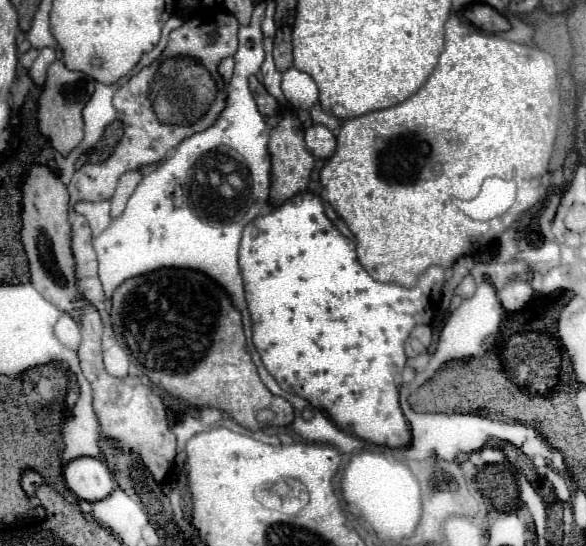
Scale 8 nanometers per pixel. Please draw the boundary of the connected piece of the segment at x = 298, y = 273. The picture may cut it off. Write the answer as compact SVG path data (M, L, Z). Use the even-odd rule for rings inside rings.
M299 193L291 199L287 199L281 207L277 207L275 211L255 217L245 229L243 229L243 237L241 237L241 249L239 249L239 267L241 267L241 275L243 275L243 283L245 283L245 299L251 311L251 319L253 319L253 343L261 355L261 361L265 365L265 369L275 377L275 381L293 395L299 395L303 399L307 399L313 407L323 409L339 429L347 431L349 435L355 435L359 439L365 439L369 443L375 445L387 445L387 447L409 447L411 443L411 429L409 423L401 411L399 405L399 375L407 363L407 355L405 355L405 341L411 333L411 329L417 323L429 323L433 313L435 313L435 305L441 301L441 289L443 289L443 277L445 271L443 267L429 267L417 281L415 287L403 287L397 283L381 283L369 277L369 273L361 267L361 263L357 261L357 253L355 253L355 243L351 239L347 239L345 235L341 235L341 231L329 221L329 217L325 215L325 207L323 201L311 193Z

